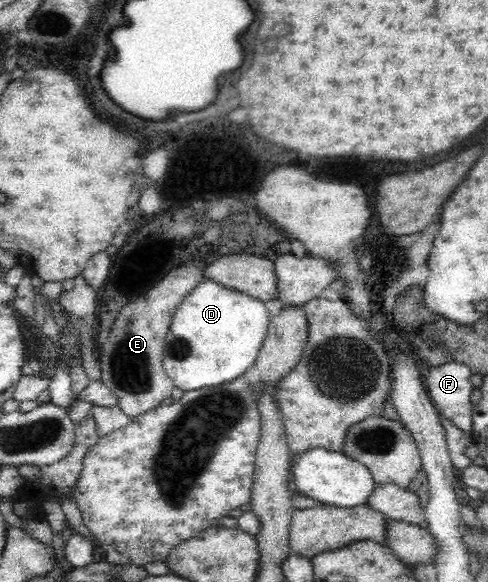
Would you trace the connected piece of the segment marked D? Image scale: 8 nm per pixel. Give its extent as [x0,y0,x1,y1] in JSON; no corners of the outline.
[164,281,271,391]

